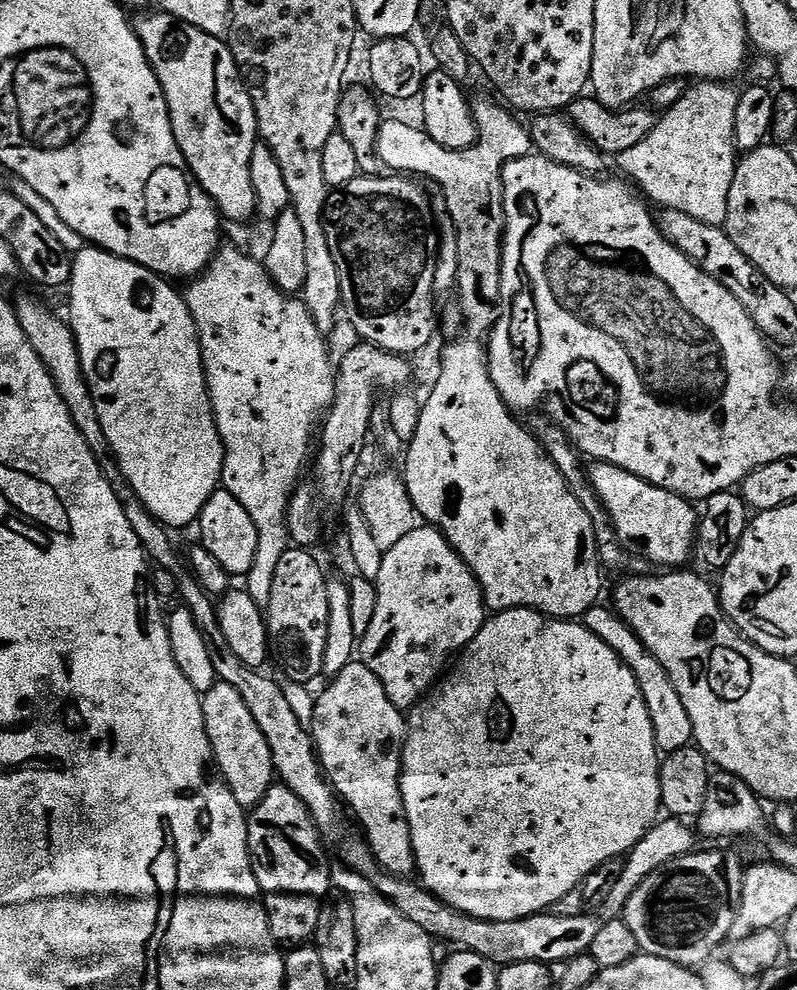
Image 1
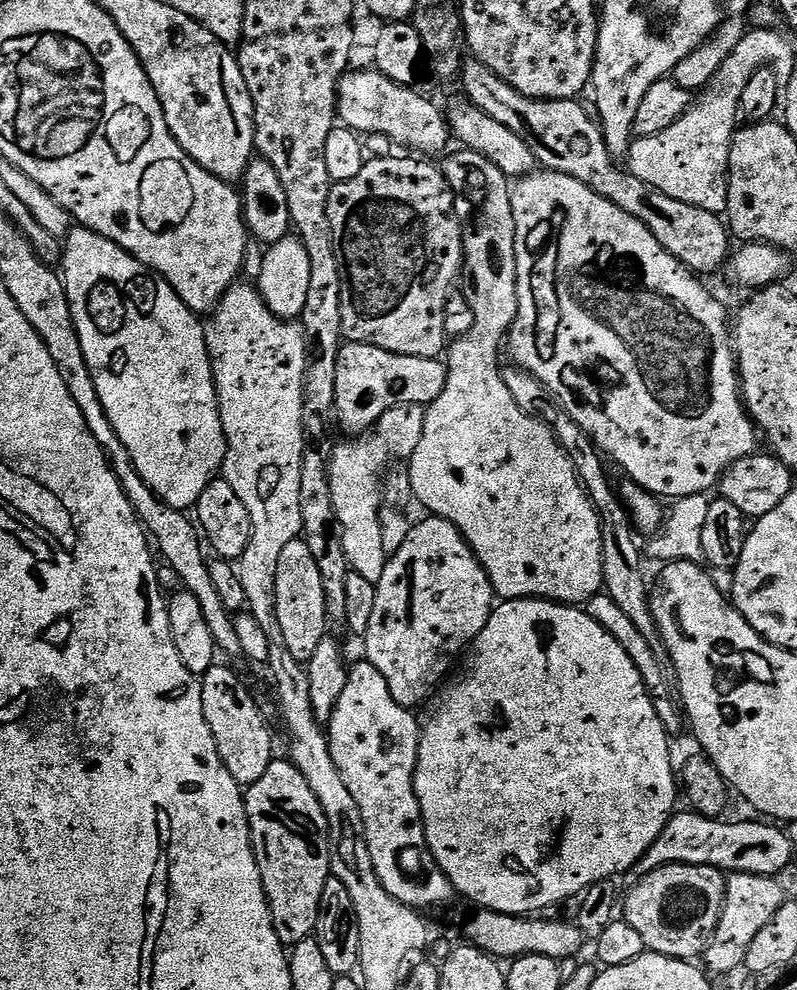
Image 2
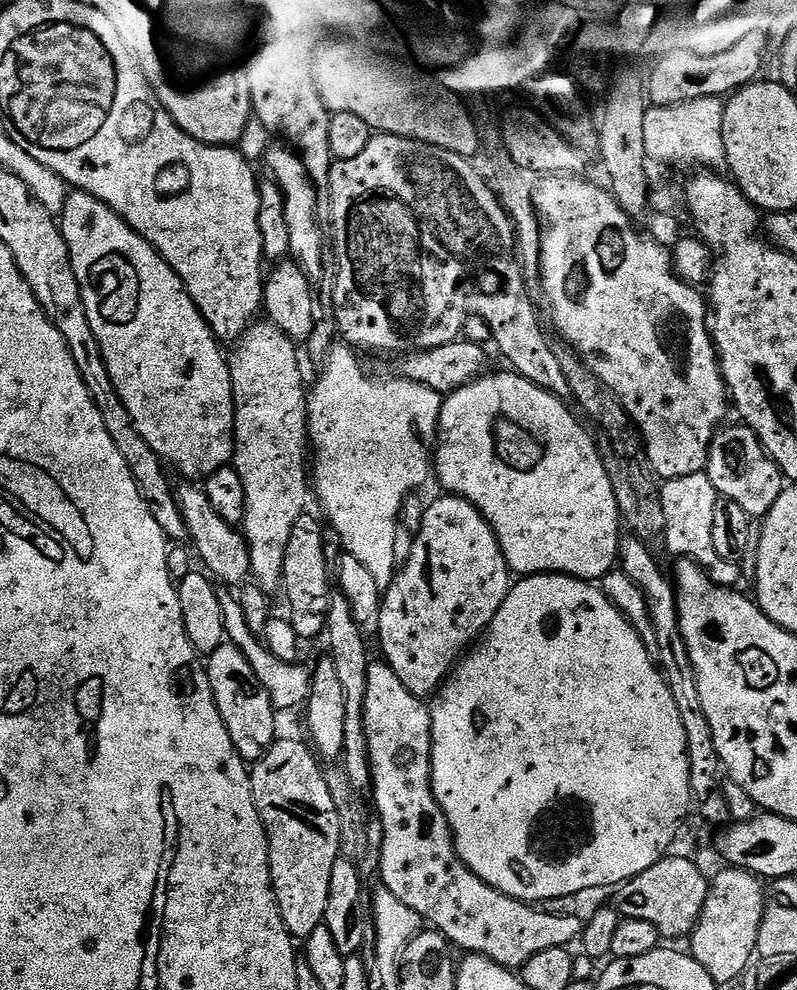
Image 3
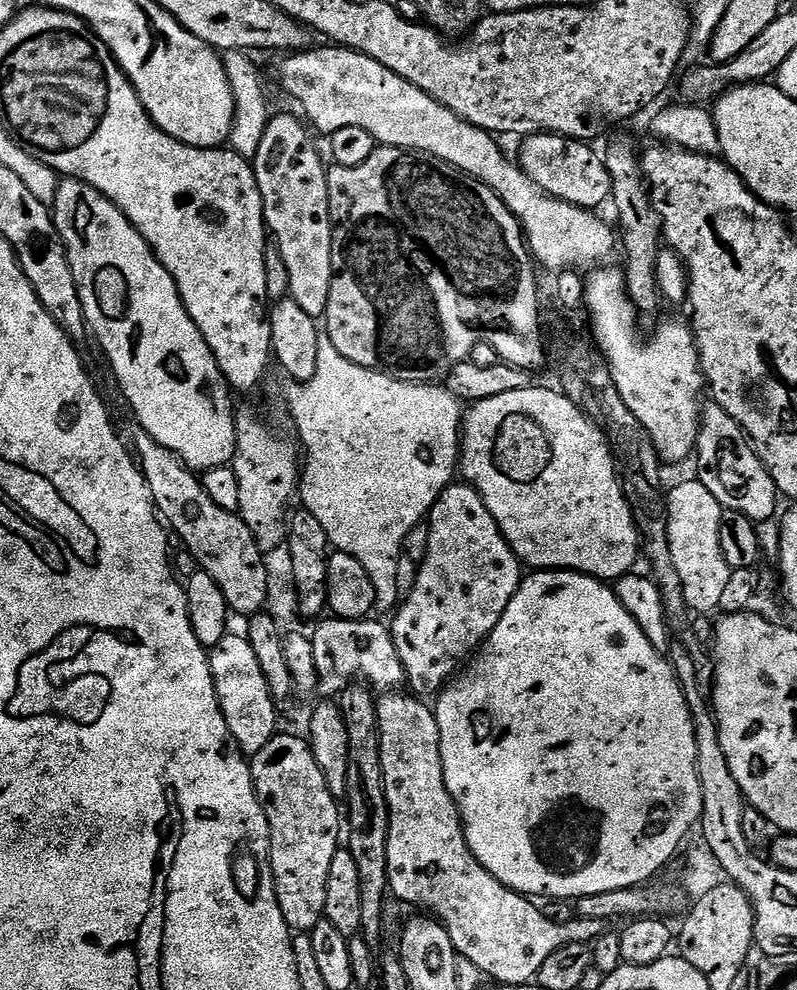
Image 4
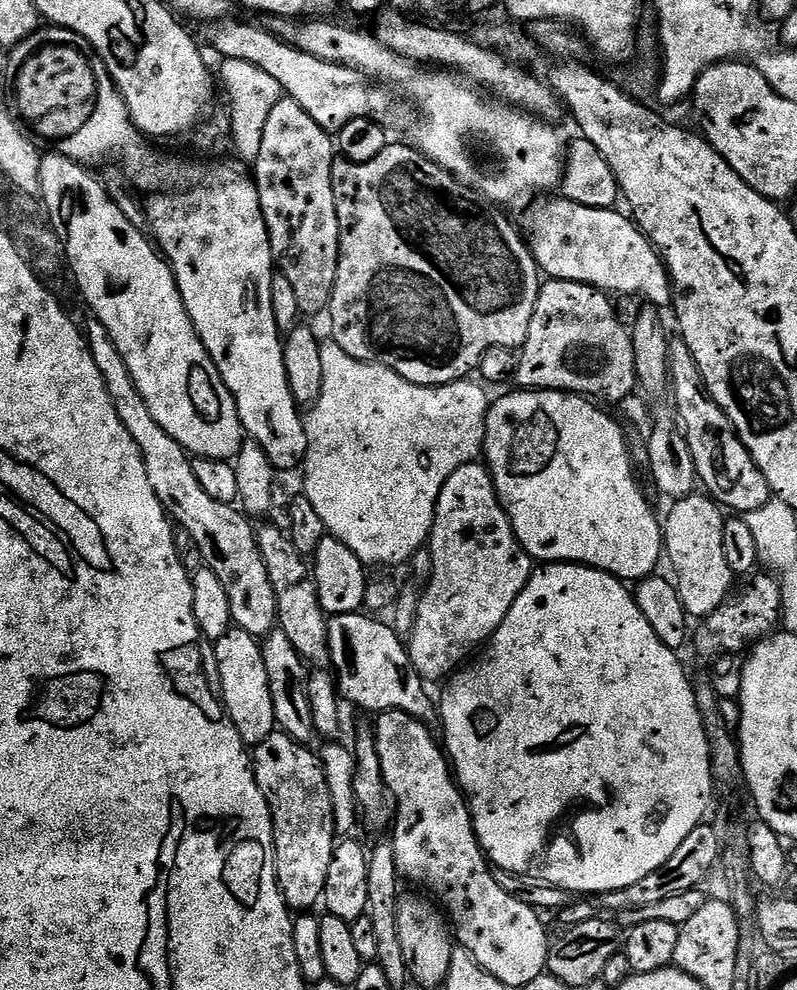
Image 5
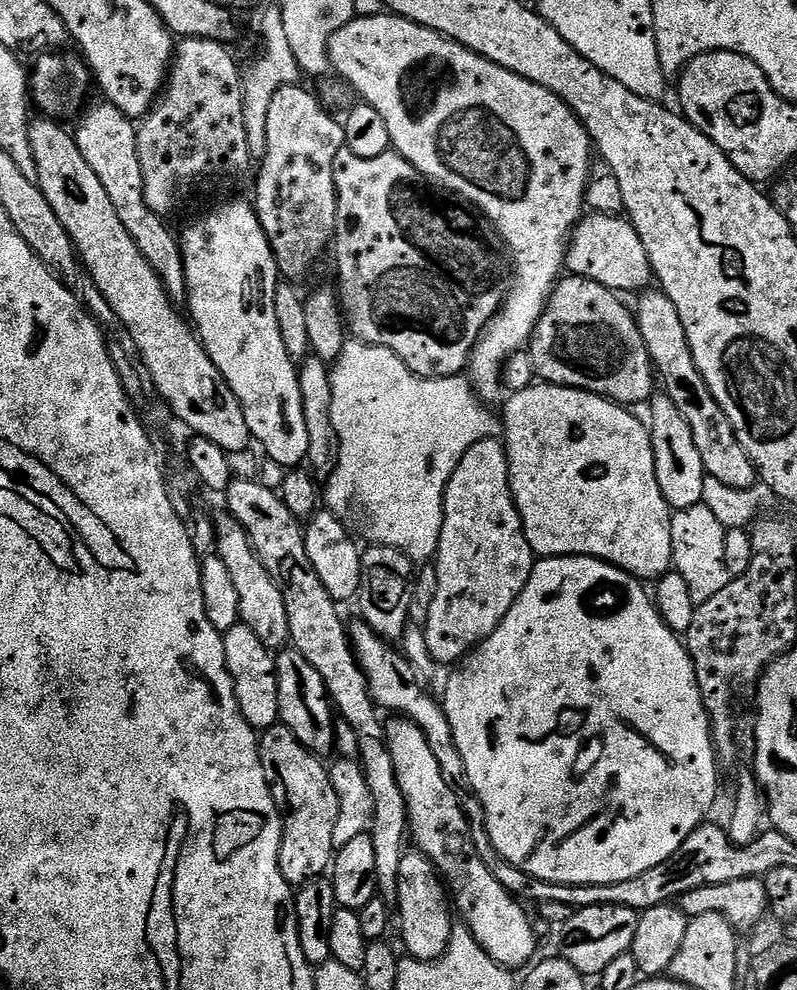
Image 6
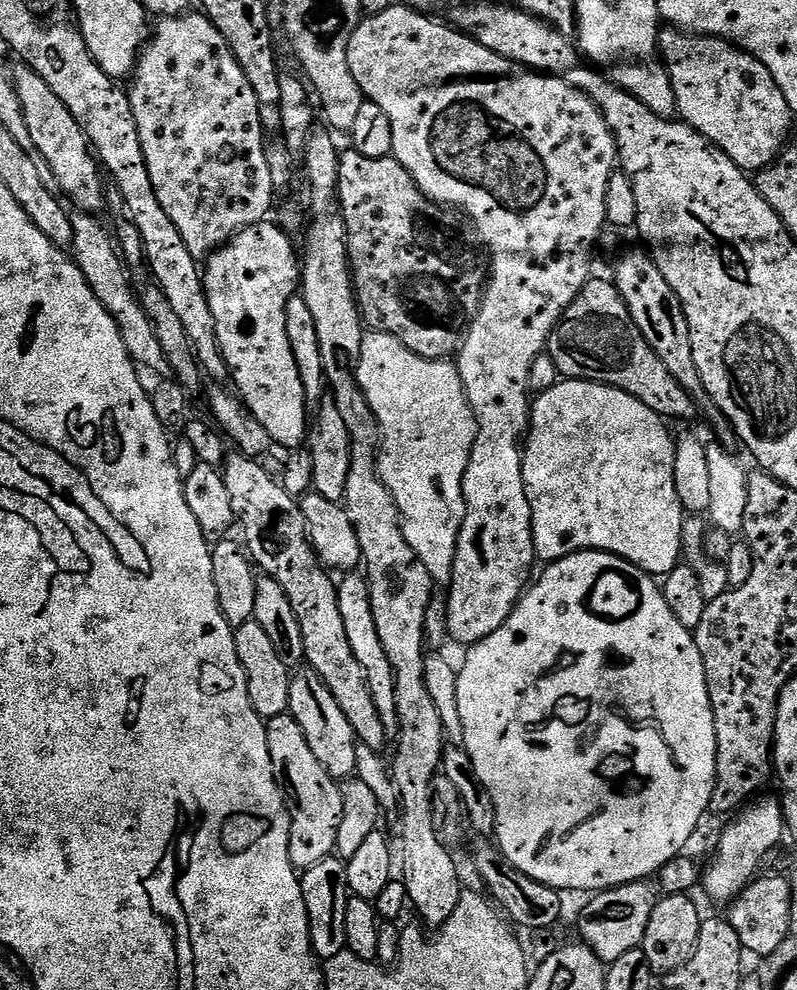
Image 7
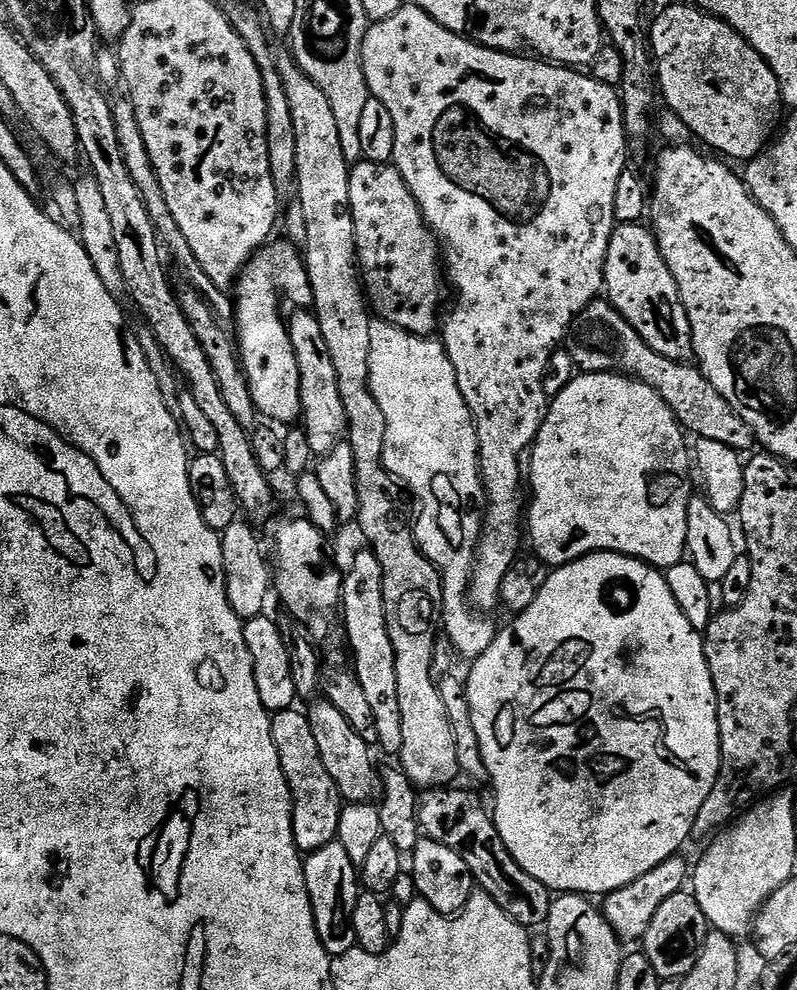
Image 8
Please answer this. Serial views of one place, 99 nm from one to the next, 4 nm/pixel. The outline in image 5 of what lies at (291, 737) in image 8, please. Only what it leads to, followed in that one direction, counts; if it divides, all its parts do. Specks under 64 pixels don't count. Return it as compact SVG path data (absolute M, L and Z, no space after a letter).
M277 730L254 748L256 781L272 811L276 877L289 909L312 910L321 903L326 870L338 843L334 806L326 786L324 765L317 753L284 732Z

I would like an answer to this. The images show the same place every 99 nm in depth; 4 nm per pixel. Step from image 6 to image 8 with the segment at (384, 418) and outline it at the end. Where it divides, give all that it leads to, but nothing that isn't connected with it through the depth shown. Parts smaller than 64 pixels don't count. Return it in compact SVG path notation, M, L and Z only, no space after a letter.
M373 318L370 322L370 362L368 363L368 389L374 394L378 402L378 410L382 410L382 415L386 418L386 442L384 443L384 469L405 489L412 491L412 496L416 499L416 524L414 520L414 535L416 545L420 547L420 553L427 558L431 564L440 572L440 604L442 605L442 628L448 631L448 640L465 656L468 662L478 659L495 638L498 631L497 625L492 625L487 620L487 615L477 614L470 610L468 599L468 585L472 582L472 565L476 558L476 545L480 542L480 526L484 523L484 512L476 507L485 503L484 479L480 477L480 451L478 450L478 438L476 437L476 424L472 420L472 414L468 411L466 402L462 398L462 390L458 390L456 385L456 375L454 366L448 357L448 349L444 347L439 339L427 336L415 336L413 332L407 332L401 328L396 328L390 322Z

